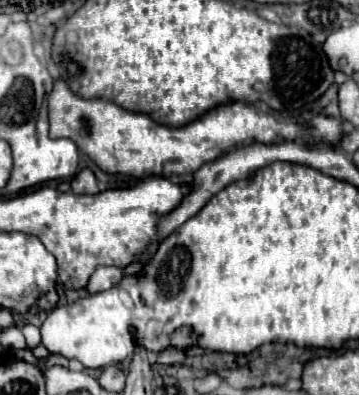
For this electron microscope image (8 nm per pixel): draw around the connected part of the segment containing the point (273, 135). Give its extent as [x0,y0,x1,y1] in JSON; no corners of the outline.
[47,79,343,177]

